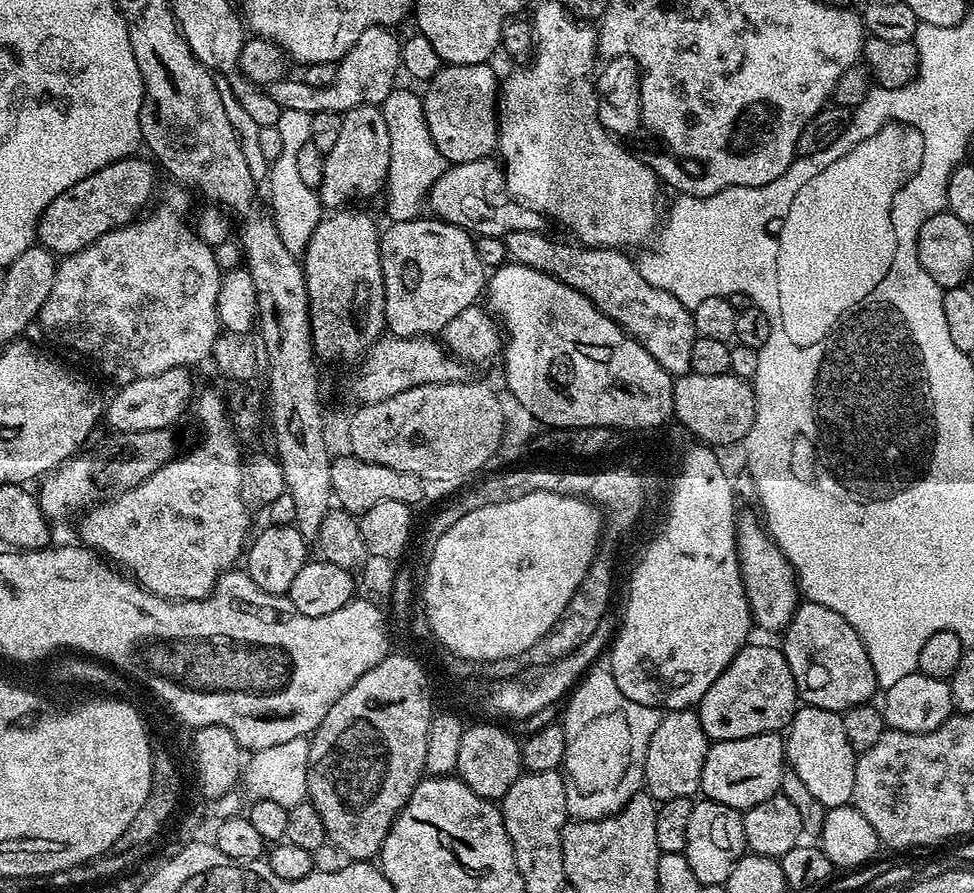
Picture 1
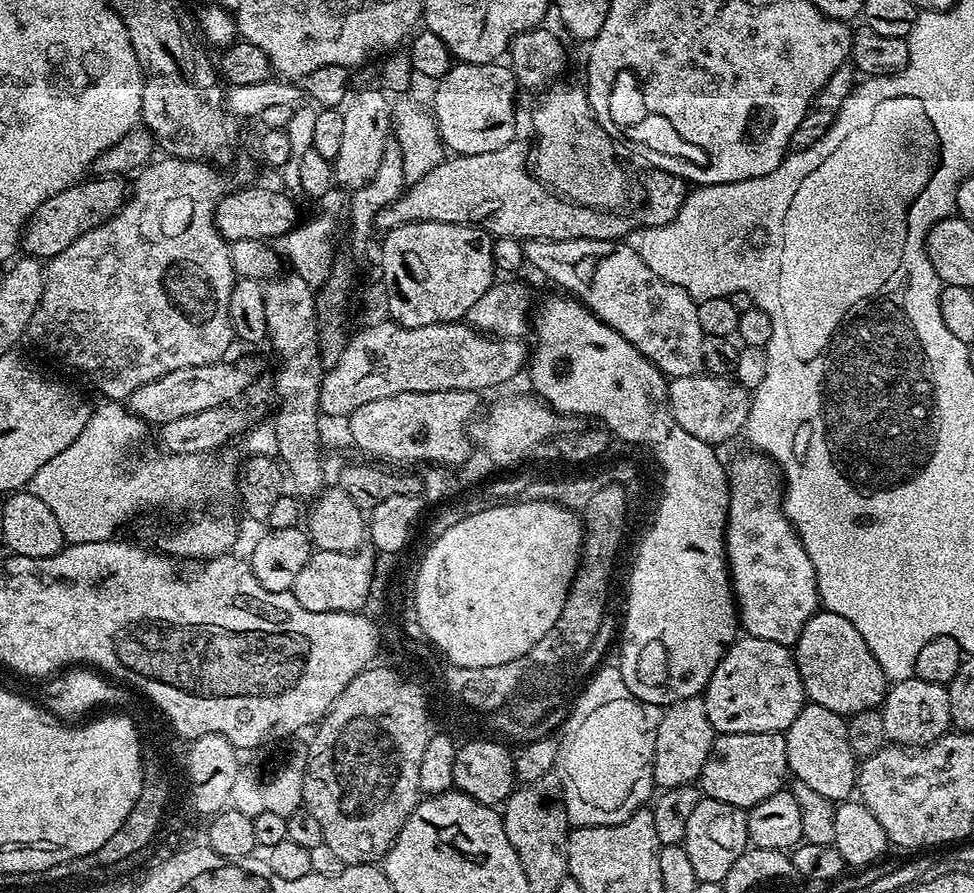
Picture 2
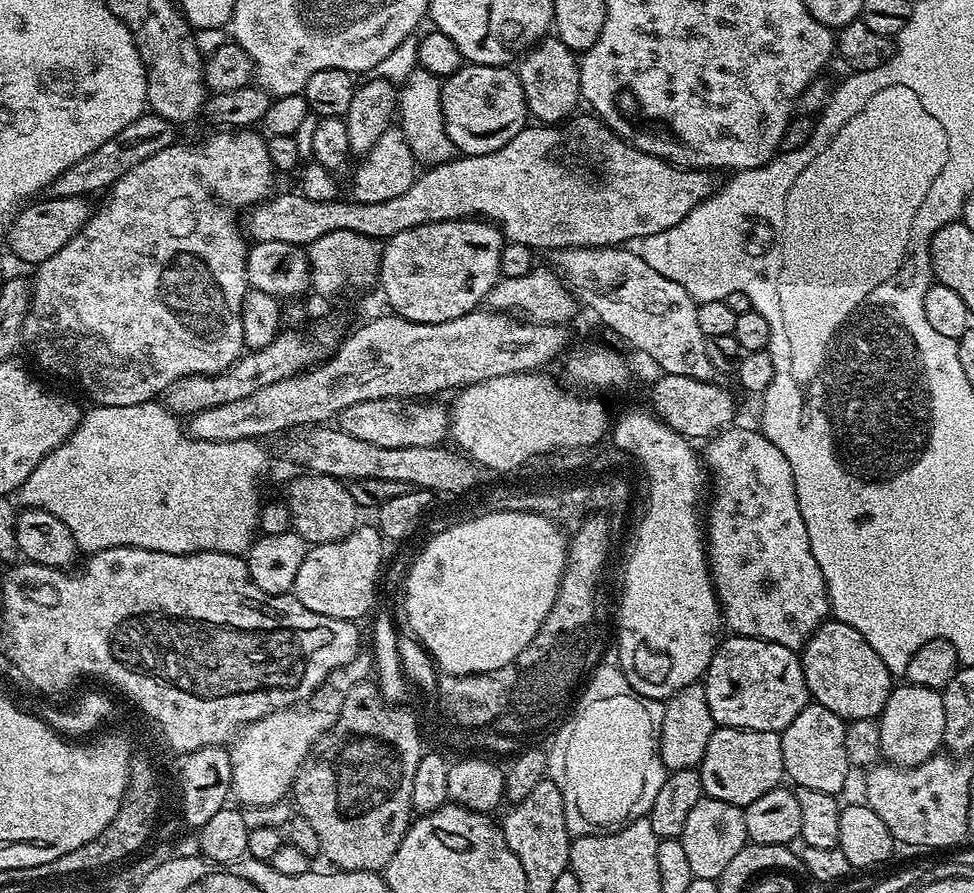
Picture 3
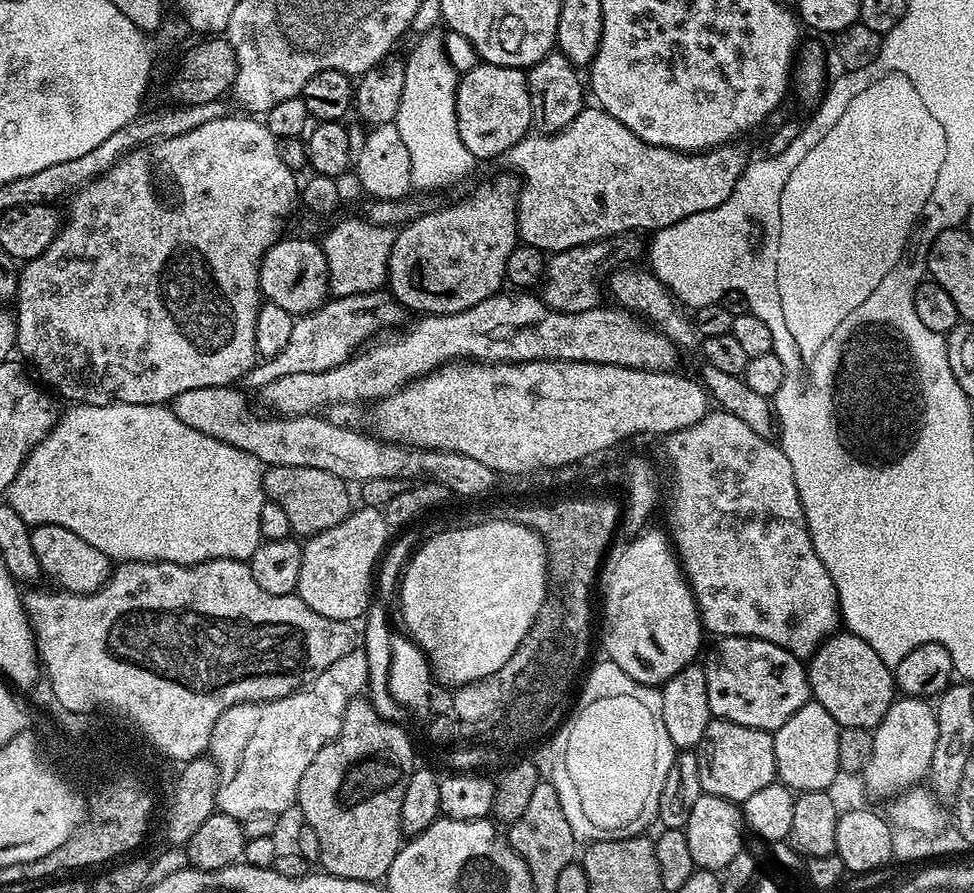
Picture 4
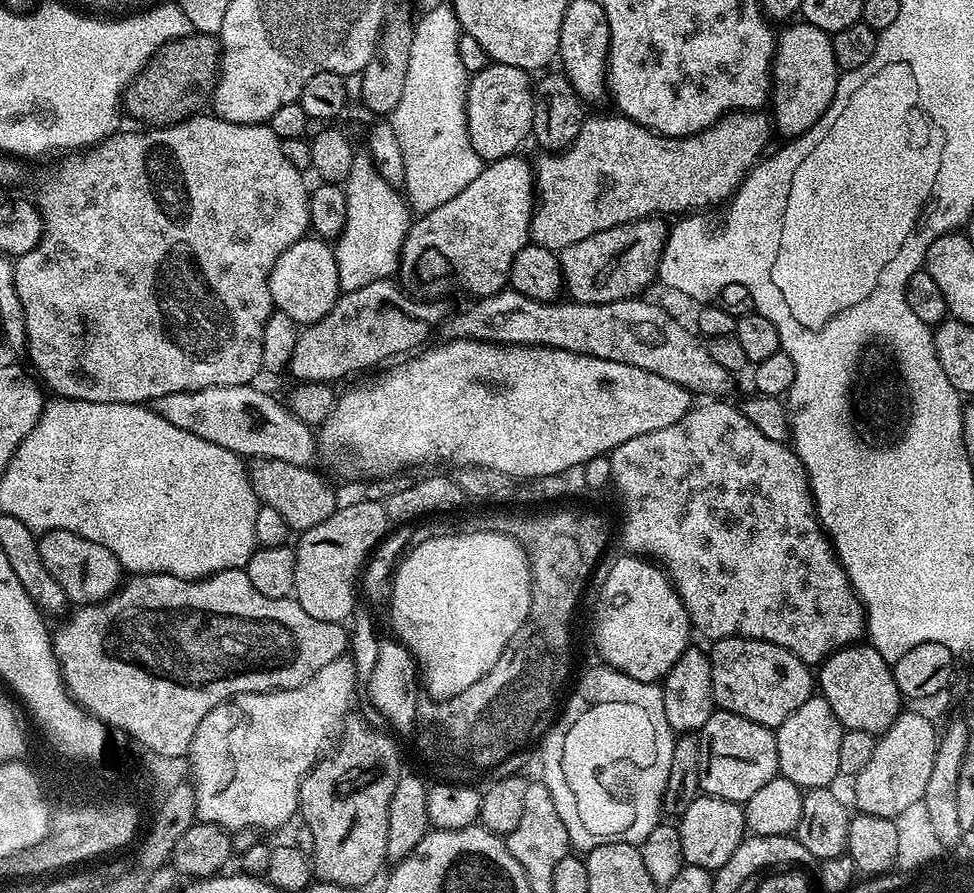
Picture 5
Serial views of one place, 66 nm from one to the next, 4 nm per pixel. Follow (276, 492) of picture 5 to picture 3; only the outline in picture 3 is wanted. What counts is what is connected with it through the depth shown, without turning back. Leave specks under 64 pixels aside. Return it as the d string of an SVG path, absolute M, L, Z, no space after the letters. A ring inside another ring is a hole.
M303 473L288 486L286 501L291 516L291 529L310 546L340 541L348 537L358 526L360 507L354 502L351 489L332 476Z

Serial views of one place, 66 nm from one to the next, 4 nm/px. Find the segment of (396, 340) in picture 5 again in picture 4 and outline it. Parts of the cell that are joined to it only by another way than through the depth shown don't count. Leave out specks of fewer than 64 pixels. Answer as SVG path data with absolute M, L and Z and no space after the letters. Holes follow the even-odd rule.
M388 290L328 298L315 312L297 315L293 319L286 346L278 350L278 354L253 364L244 376L243 387L259 390L266 386L266 382L282 378L282 374L318 374L322 370L330 370L349 360L357 350L365 347L385 330L399 329L405 323L404 316L406 317L406 309Z

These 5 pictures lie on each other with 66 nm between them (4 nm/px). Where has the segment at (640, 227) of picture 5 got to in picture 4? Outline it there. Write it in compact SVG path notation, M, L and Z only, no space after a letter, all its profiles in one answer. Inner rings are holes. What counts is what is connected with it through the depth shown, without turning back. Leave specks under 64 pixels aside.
M622 235L598 243L571 247L553 253L545 263L545 273L540 284L540 298L548 308L562 313L582 313L601 305L602 279L619 264L626 264L642 252L641 240L636 236ZM601 278L601 280L599 280ZM542 290L542 292L541 292Z

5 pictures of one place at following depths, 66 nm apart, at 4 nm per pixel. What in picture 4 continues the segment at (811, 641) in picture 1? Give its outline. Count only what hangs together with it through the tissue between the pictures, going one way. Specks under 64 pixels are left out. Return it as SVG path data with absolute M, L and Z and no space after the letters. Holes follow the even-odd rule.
M840 630L829 636L807 661L806 667L811 699L817 704L826 706L826 710L830 710L830 718L837 720L841 728L874 730L880 725L882 718L886 718L892 701L897 699L898 689L893 669L888 668L886 662L882 662L882 658L874 654L874 649L866 646L866 642L862 642L862 638L858 638L853 632Z

